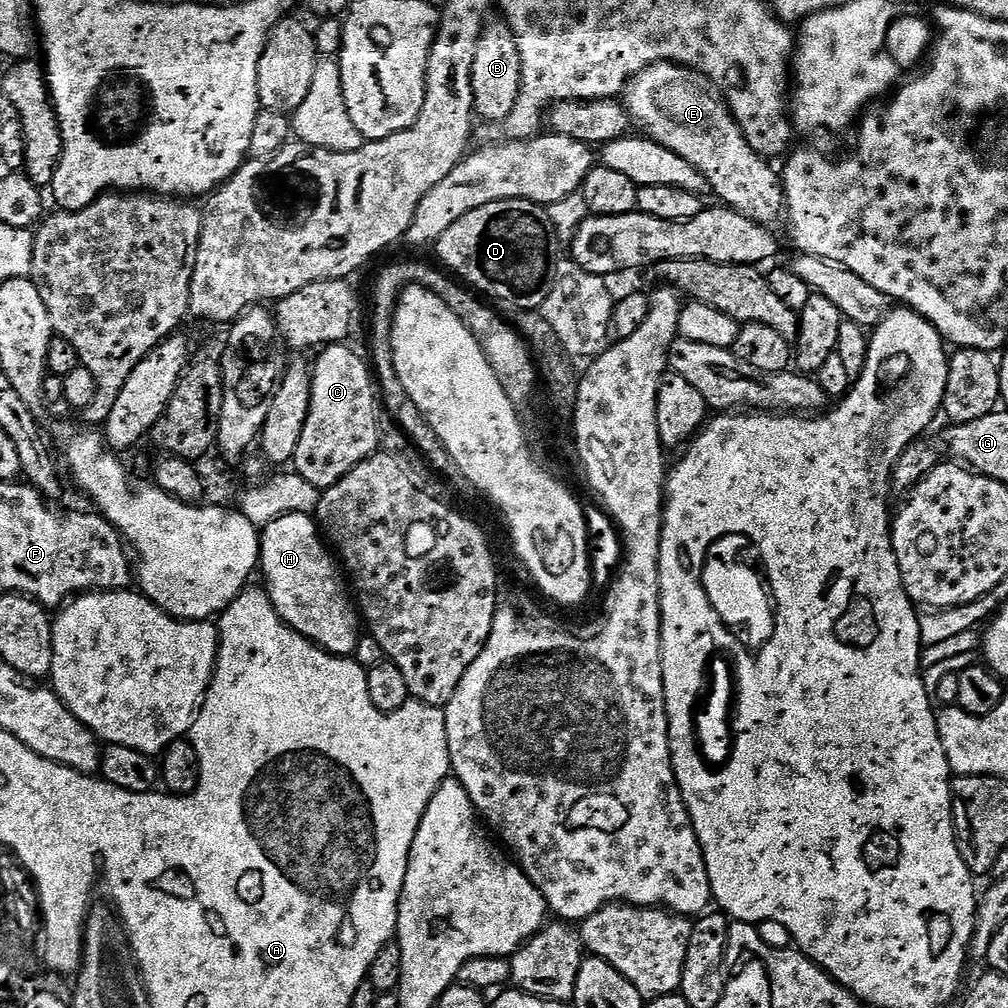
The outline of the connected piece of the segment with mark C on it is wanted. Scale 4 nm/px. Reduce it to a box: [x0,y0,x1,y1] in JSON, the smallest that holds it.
[294,342,381,490]

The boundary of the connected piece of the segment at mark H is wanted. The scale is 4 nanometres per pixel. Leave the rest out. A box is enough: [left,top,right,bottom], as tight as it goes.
[258,510,362,658]

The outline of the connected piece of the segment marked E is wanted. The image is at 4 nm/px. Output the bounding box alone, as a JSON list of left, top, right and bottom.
[622,62,785,226]

